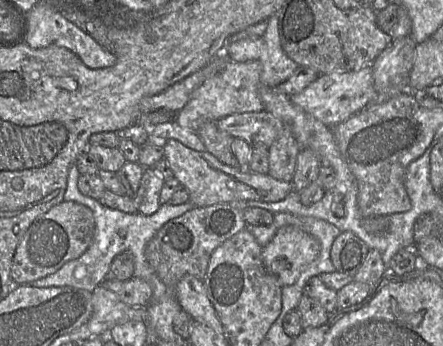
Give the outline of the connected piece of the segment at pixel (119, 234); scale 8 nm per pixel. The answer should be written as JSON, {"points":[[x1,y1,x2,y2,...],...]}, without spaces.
{"points":[[72,165,68,174,64,201,73,201,92,210,96,223,93,241,88,249,77,259,66,262,53,274,25,285,31,285,39,288,70,286,93,292,97,286,107,280,107,274,113,259,123,251,130,251,134,256,133,275,147,281,151,285,153,290,151,302,159,301,162,296,168,293,168,288,159,279,154,269,146,260,146,245,157,233,157,231,160,230,166,223,192,210,195,207,194,204,190,201,180,205,172,205,170,203,161,204,160,208,154,214,149,216,143,215,139,212,134,214,125,213,120,210,108,208,101,204,100,201,83,195,77,186,80,175,81,174,78,171,77,166]]}

